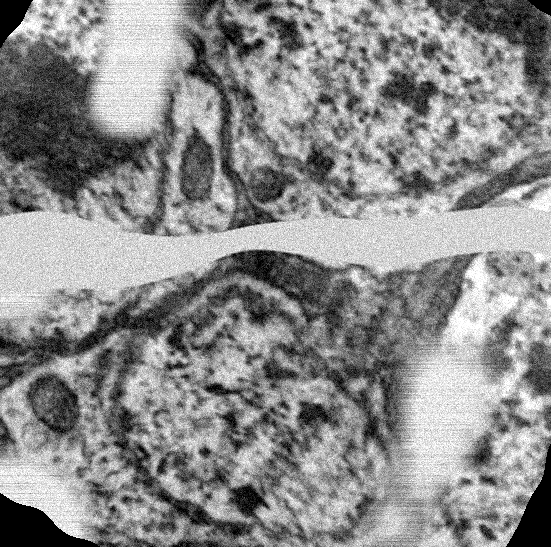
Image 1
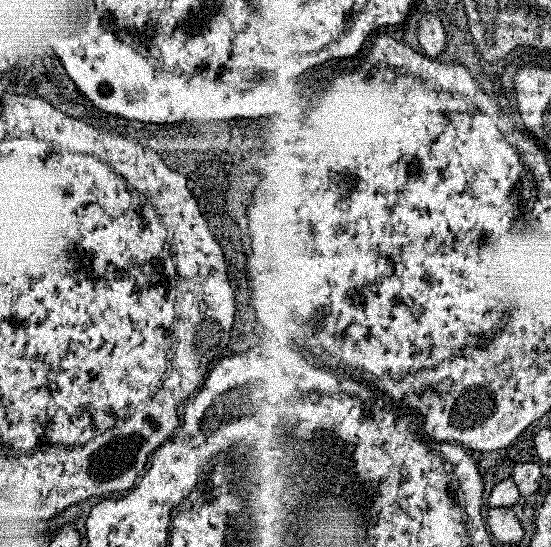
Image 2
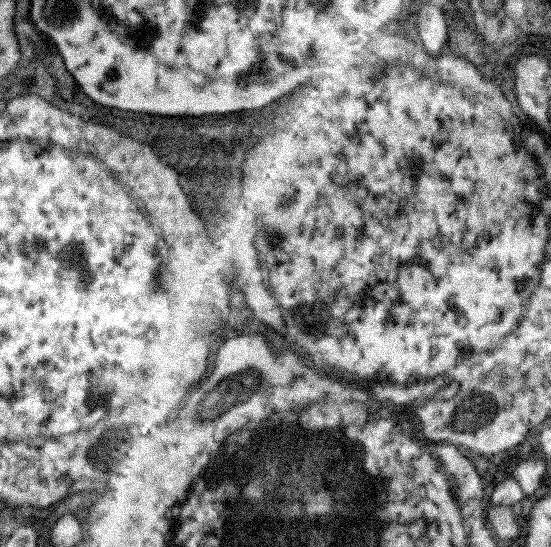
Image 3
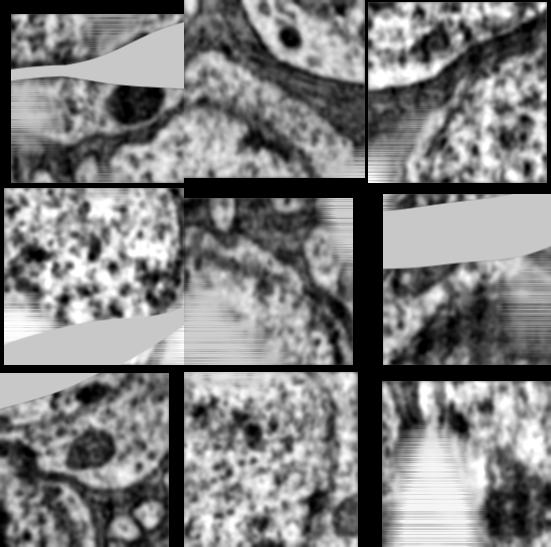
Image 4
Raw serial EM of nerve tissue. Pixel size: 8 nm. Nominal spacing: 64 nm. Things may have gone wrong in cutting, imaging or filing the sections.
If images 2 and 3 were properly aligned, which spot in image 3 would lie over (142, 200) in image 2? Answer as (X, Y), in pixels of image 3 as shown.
(138, 198)

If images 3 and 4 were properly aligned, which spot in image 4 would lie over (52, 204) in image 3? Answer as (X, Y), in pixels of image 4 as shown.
(231, 170)

